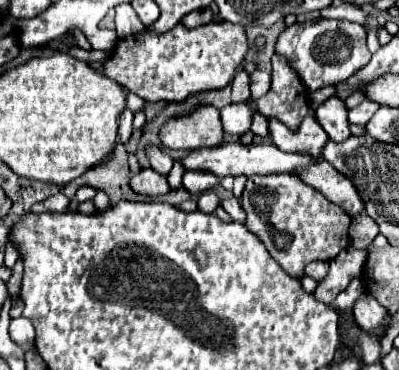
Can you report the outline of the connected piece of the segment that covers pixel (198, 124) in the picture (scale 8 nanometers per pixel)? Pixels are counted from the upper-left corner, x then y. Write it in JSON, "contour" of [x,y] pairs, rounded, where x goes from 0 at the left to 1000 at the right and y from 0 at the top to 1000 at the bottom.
{"contour":[[[506,286],[476,314],[431,319],[411,335],[401,378],[431,405],[536,400],[561,384],[551,303],[536,286]]]}

